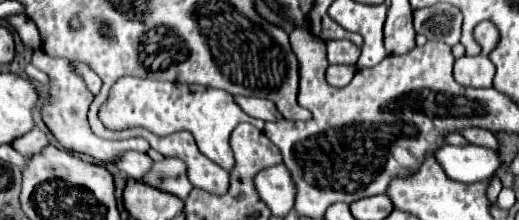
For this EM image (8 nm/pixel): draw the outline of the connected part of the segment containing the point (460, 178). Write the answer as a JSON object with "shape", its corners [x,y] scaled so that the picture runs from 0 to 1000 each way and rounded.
{"shape":[[[911,655],[884,673],[854,664],[846,691],[838,691],[838,718],[861,809],[892,836],[938,818],[965,745],[961,700]]]}

